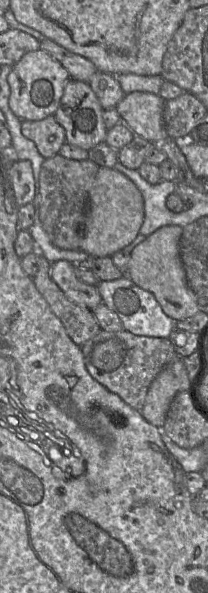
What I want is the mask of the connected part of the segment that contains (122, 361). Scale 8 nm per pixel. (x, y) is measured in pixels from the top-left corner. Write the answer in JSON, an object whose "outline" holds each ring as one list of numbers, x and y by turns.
{"outline":[[102,329,80,347,89,374,138,411,144,406,151,383,179,356,169,338,139,336,127,330,112,332]]}

